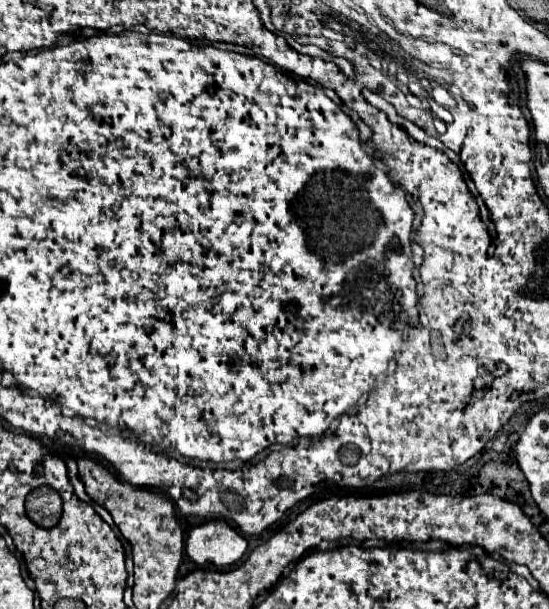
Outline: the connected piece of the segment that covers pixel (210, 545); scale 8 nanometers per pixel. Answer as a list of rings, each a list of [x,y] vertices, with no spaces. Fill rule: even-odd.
[[[213,519],[195,527],[187,537],[187,555],[201,567],[235,565],[247,549],[247,541],[227,521]]]

